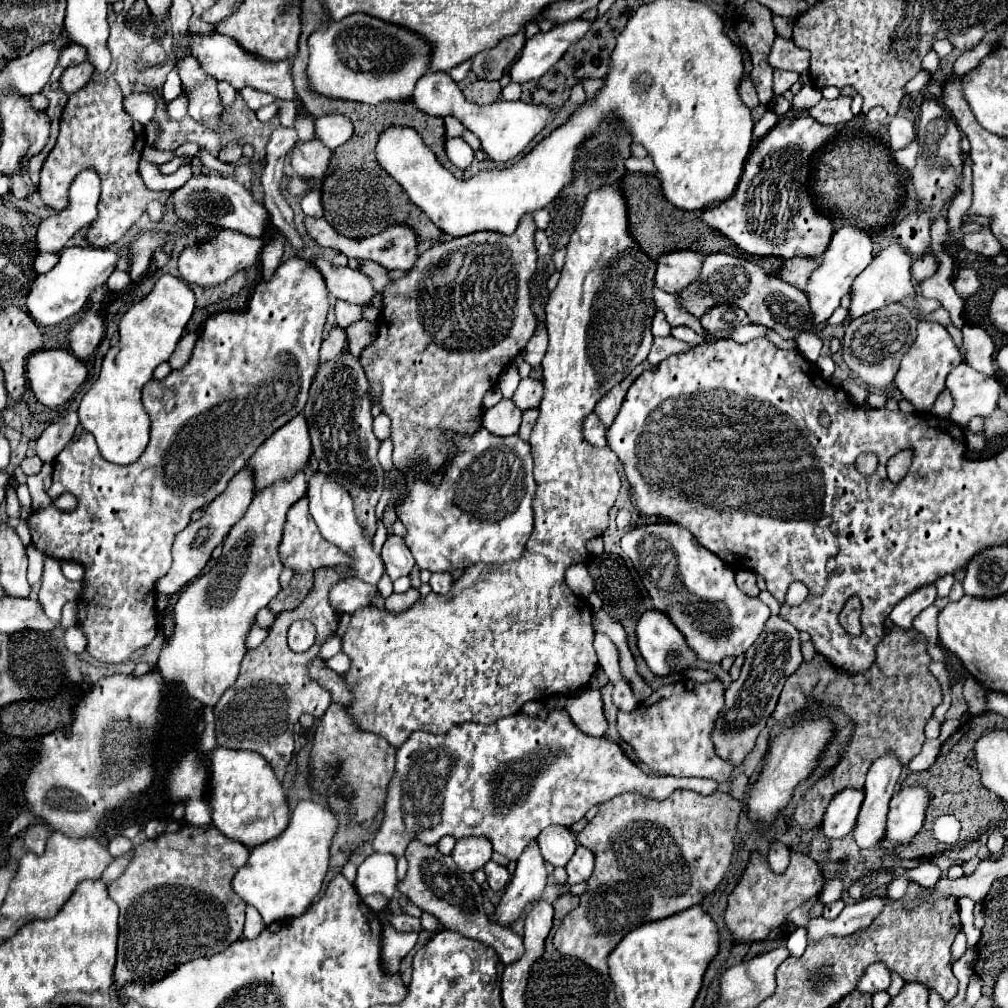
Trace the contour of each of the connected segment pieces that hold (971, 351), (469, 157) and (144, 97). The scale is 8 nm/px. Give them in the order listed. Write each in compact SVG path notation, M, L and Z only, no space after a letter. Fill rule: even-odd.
M963 327L963 341L967 349L967 363L977 369L989 373L989 357L993 355L993 341L983 327Z
M455 137L455 139L447 139L445 143L445 151L447 151L447 157L449 161L459 167L459 169L467 169L473 161L473 149L461 139L461 137Z
M131 93L131 95L125 97L123 105L135 121L139 121L141 125L147 125L155 115L157 97L151 95L151 93Z

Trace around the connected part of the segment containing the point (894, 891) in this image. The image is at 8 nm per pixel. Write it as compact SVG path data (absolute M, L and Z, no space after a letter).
M895 877L891 883L889 883L889 891L887 891L887 897L903 897L905 893L907 893L907 889L909 889L909 885L911 885L911 879L909 877Z

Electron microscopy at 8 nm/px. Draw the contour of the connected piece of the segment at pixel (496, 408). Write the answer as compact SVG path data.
M501 399L491 409L485 409L483 413L483 427L489 429L493 435L507 437L515 435L521 425L521 409L513 405L511 399Z

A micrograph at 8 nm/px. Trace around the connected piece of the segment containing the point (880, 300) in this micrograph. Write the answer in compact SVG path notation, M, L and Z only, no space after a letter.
M889 245L887 249L883 249L871 263L869 267L855 279L853 283L853 297L851 297L851 309L849 313L855 317L859 315L865 315L865 313L871 313L871 311L877 311L889 303L899 303L903 299L913 299L915 303L915 309L921 313L921 315L927 315L932 311L937 311L941 307L941 303L937 299L925 299L921 297L917 291L915 291L915 285L911 281L911 255L899 247L899 245Z

